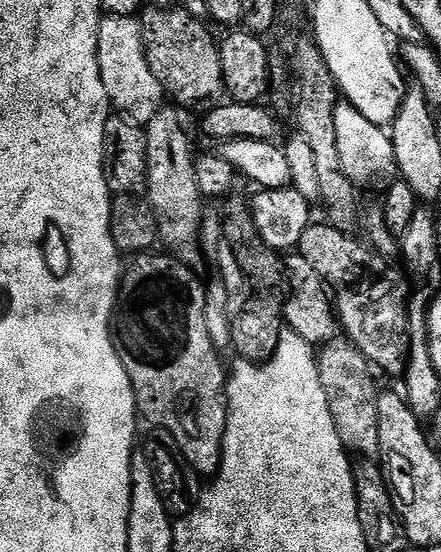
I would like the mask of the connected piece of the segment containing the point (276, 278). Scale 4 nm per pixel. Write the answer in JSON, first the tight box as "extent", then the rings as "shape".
{"extent":[221,196,288,363],"shape":[[[231,196],[225,202],[225,205],[227,204],[226,213],[224,212],[224,216],[221,218],[222,230],[225,233],[225,244],[233,249],[235,256],[238,258],[240,272],[245,284],[248,286],[244,293],[242,309],[233,318],[230,326],[230,340],[232,342],[232,349],[235,349],[239,353],[237,355],[239,358],[261,363],[269,361],[271,355],[276,351],[276,347],[280,343],[280,335],[284,331],[284,310],[286,307],[286,293],[284,290],[288,285],[288,277],[284,272],[284,261],[280,256],[279,250],[269,246],[261,237],[260,231],[257,230],[257,225],[254,222],[254,216],[251,213],[251,206],[248,204],[247,198],[244,199],[238,196]]]}

